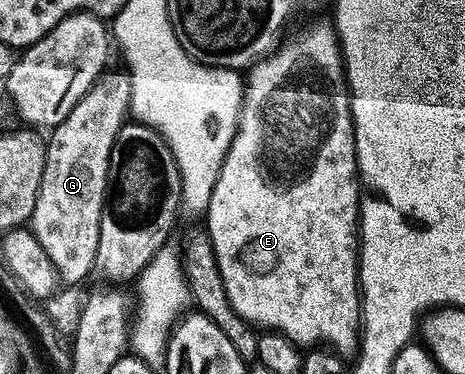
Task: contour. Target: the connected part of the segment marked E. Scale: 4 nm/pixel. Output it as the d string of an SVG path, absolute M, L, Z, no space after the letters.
M311 24L304 32L299 32L291 41L280 43L279 47L265 60L260 60L250 69L245 80L243 108L239 111L239 129L231 143L225 166L219 175L213 198L209 202L205 219L205 233L212 242L217 266L224 279L225 293L233 310L256 330L266 330L289 338L300 349L315 350L326 346L335 355L355 358L359 355L361 333L363 331L363 310L361 307L361 285L359 282L359 163L355 149L355 123L351 113L351 92L347 88L347 71L343 65L343 52L339 48L339 37L332 25Z

